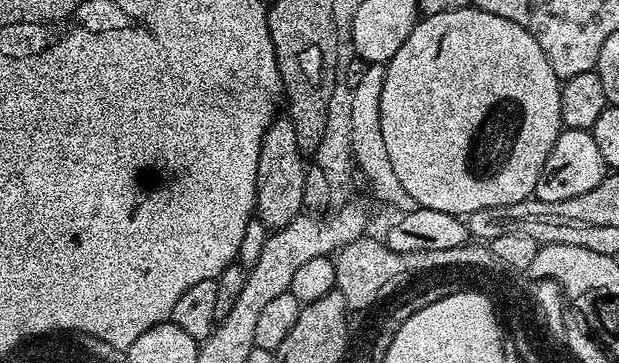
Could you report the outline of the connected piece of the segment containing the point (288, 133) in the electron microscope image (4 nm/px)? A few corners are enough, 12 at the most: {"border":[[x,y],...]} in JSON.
{"border":[[272,119],[258,156],[255,217],[281,230],[304,210],[305,155]]}

